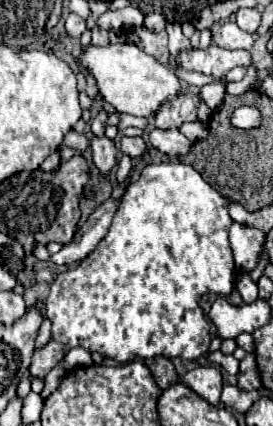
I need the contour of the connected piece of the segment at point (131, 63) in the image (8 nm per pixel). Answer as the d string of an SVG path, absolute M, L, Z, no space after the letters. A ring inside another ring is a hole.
M120 43L120 45L106 45L106 47L96 47L88 45L80 57L76 59L80 65L78 73L78 85L86 87L88 71L96 79L98 91L106 103L110 103L118 113L128 113L136 117L150 117L158 107L168 99L178 95L180 83L178 77L174 75L172 69L160 65L154 57L146 55L142 49L136 45Z

